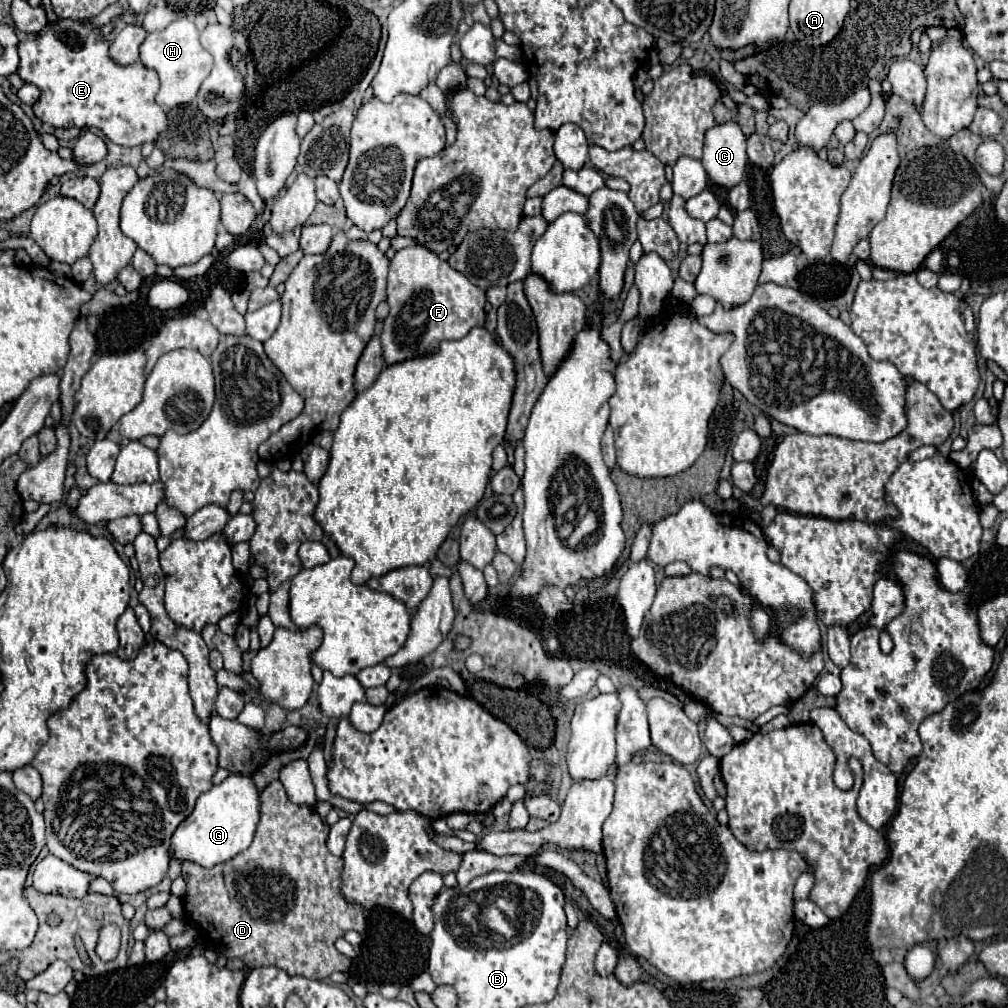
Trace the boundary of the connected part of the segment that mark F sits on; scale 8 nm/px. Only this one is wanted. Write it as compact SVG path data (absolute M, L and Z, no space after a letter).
M414 245L396 251L394 259L390 261L390 275L388 275L390 313L384 319L384 331L380 335L386 363L392 365L404 359L432 353L438 349L438 343L442 339L458 339L464 337L472 327L484 325L484 317L486 317L484 303L486 303L486 293L476 285L472 285L462 273L452 269L446 261L440 261L440 257L434 255L430 249L422 245Z

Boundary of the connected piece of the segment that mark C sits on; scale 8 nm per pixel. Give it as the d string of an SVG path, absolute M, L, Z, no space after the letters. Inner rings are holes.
M736 121L706 131L702 165L716 185L732 189L740 183L746 167L746 137Z

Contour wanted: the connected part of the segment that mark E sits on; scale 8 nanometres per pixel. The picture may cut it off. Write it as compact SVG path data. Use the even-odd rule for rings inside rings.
M58 19L48 23L36 37L18 43L18 75L22 81L32 83L40 89L40 99L32 105L34 115L52 127L78 127L78 129L100 129L104 137L122 147L138 147L148 141L156 141L168 127L166 111L156 103L158 75L142 63L120 65L110 59L110 41L104 39L98 25L82 19Z

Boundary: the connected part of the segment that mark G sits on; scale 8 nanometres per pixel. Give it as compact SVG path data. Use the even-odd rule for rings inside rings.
M232 773L222 783L202 793L190 817L180 823L180 827L172 835L174 857L180 861L190 859L202 867L214 867L218 863L224 863L238 855L240 851L244 851L246 847L250 847L258 821L260 821L260 791L252 775Z

